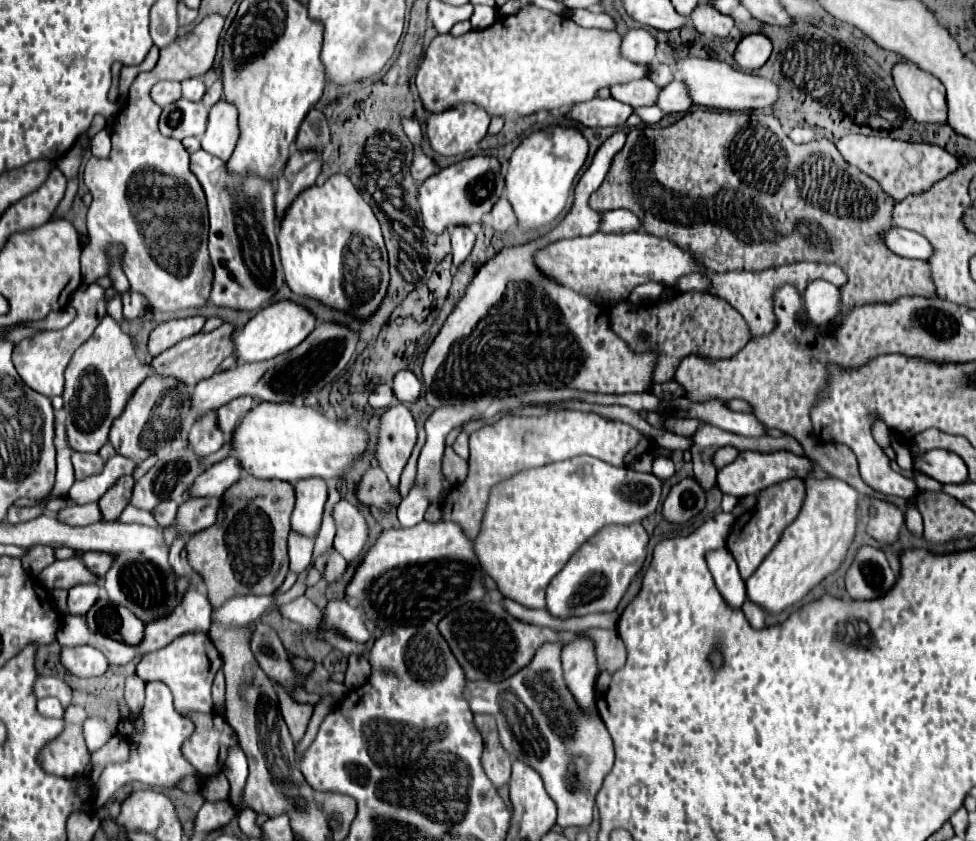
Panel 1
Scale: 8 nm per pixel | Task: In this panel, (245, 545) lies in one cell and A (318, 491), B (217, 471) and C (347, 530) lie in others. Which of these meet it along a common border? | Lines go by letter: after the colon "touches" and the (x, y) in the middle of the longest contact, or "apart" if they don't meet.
A: touches (293, 507)
B: touches (231, 485)
C: apart

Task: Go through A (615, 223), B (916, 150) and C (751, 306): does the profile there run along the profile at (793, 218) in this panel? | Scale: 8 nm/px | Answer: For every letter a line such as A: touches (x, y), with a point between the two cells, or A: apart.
A: touches (627, 210)
B: touches (865, 173)
C: touches (786, 264)

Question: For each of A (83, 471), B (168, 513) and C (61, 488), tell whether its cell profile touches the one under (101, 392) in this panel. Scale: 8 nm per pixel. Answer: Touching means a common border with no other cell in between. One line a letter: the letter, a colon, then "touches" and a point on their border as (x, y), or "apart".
A: touches (85, 452)
B: apart
C: touches (66, 436)

